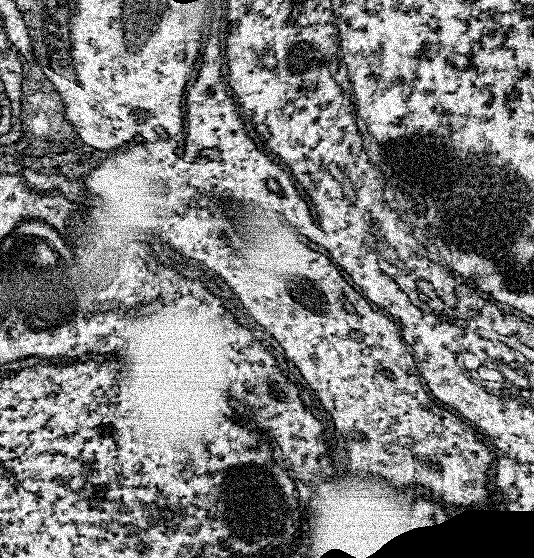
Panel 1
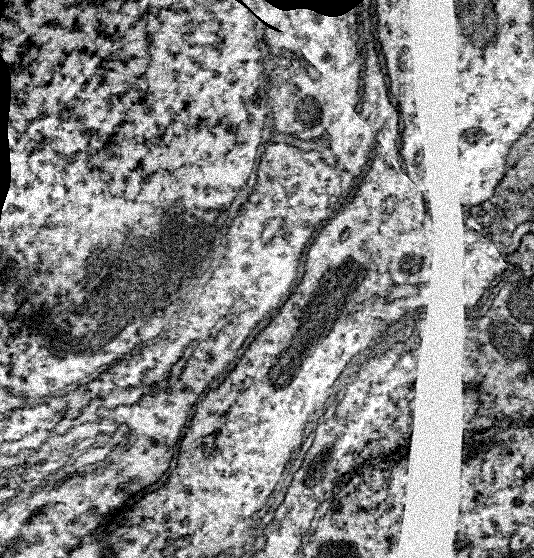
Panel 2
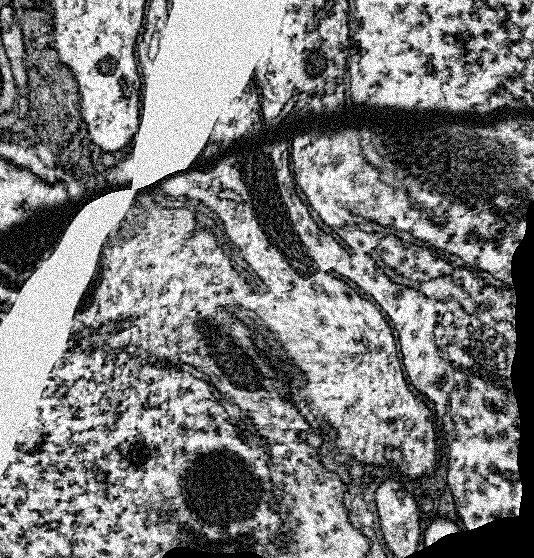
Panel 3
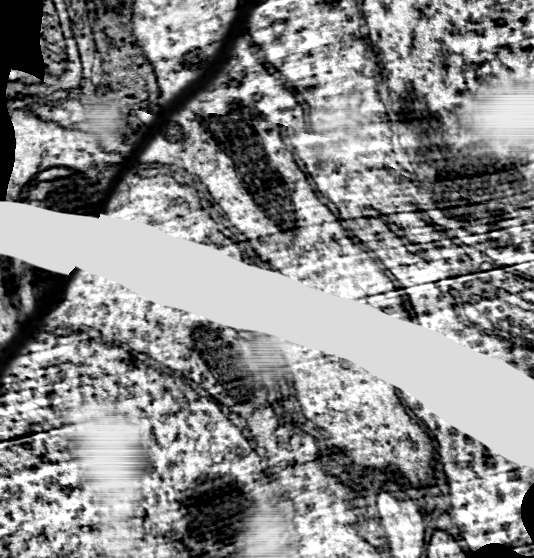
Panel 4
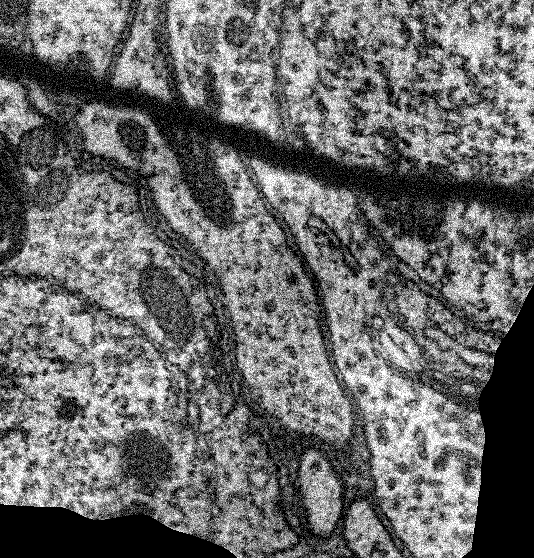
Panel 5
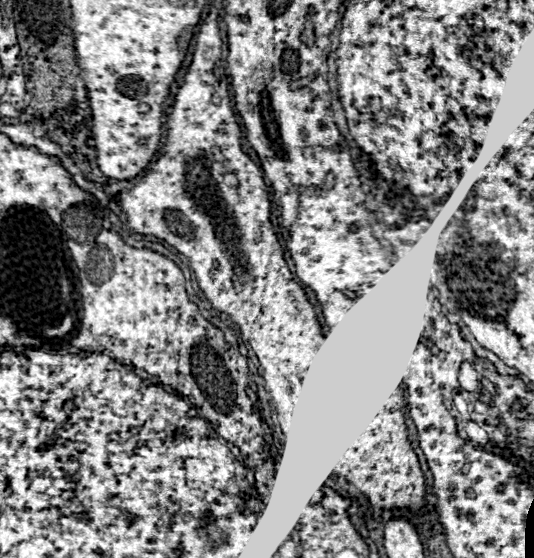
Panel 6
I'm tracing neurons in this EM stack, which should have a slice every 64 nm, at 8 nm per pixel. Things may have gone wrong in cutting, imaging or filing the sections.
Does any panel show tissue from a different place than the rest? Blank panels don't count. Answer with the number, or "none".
none

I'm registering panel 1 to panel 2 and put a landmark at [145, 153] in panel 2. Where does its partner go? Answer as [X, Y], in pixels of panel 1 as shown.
[467, 73]

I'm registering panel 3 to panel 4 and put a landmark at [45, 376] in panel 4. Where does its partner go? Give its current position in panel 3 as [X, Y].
[64, 392]

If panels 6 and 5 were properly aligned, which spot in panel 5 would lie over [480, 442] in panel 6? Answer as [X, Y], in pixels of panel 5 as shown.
[402, 364]

